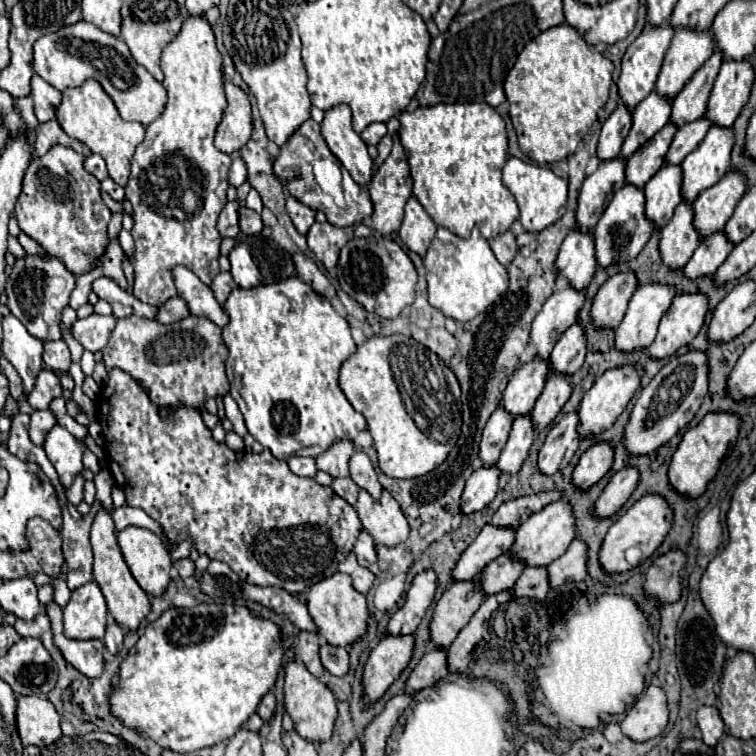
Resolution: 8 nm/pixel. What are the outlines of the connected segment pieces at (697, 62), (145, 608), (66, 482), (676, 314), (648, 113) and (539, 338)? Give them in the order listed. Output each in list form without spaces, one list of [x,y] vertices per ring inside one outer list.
[[[678,28],[664,56],[664,64],[656,80],[656,92],[664,92],[664,96],[672,96],[674,100],[694,72],[704,66],[708,56],[712,56],[712,52],[714,40],[710,32]]]
[[[100,508],[96,512],[96,516],[94,516],[92,530],[90,530],[90,542],[92,542],[92,550],[94,550],[94,568],[92,568],[92,574],[94,574],[96,584],[100,586],[106,602],[108,602],[108,612],[114,616],[114,620],[120,626],[136,630],[138,624],[150,612],[150,600],[148,600],[146,592],[138,586],[138,582],[134,580],[134,576],[130,574],[130,570],[128,570],[128,566],[126,566],[126,562],[122,558],[120,546],[116,542],[114,522],[112,522],[110,514],[104,508]]]
[[[54,426],[44,442],[44,450],[48,460],[56,468],[60,482],[64,488],[70,488],[74,476],[82,472],[82,444],[62,426]]]
[[[676,294],[672,306],[662,316],[656,340],[648,346],[648,356],[664,360],[676,354],[682,346],[688,346],[704,324],[708,312],[708,300],[702,294]]]
[[[652,92],[646,100],[642,100],[632,112],[632,128],[618,156],[624,156],[626,160],[628,156],[632,156],[632,152],[636,152],[636,148],[646,144],[656,132],[660,132],[660,128],[668,124],[670,106],[672,106],[670,100],[660,98],[656,92]]]
[[[564,288],[554,292],[536,314],[530,330],[530,344],[536,348],[538,360],[546,360],[552,352],[552,344],[560,338],[564,328],[570,328],[576,322],[578,310],[584,304],[584,292]]]

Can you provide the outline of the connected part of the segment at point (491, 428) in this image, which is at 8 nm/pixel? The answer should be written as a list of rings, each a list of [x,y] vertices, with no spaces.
[[[498,406],[490,416],[488,424],[484,426],[480,440],[480,460],[484,468],[488,468],[488,464],[496,464],[500,450],[508,440],[510,428],[512,428],[512,416],[502,406]]]

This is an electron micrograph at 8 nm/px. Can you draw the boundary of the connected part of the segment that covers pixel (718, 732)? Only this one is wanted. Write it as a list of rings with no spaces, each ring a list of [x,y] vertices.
[[[702,706],[696,712],[696,720],[698,720],[698,728],[702,732],[704,744],[716,746],[718,740],[722,738],[722,734],[724,734],[724,722],[722,722],[718,710],[712,708],[712,706]]]

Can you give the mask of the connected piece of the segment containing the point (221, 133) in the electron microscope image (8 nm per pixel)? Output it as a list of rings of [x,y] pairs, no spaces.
[[[230,80],[224,82],[228,106],[224,116],[216,128],[214,144],[224,154],[238,152],[248,140],[252,132],[252,114],[250,114],[250,100],[242,88],[232,84]]]

